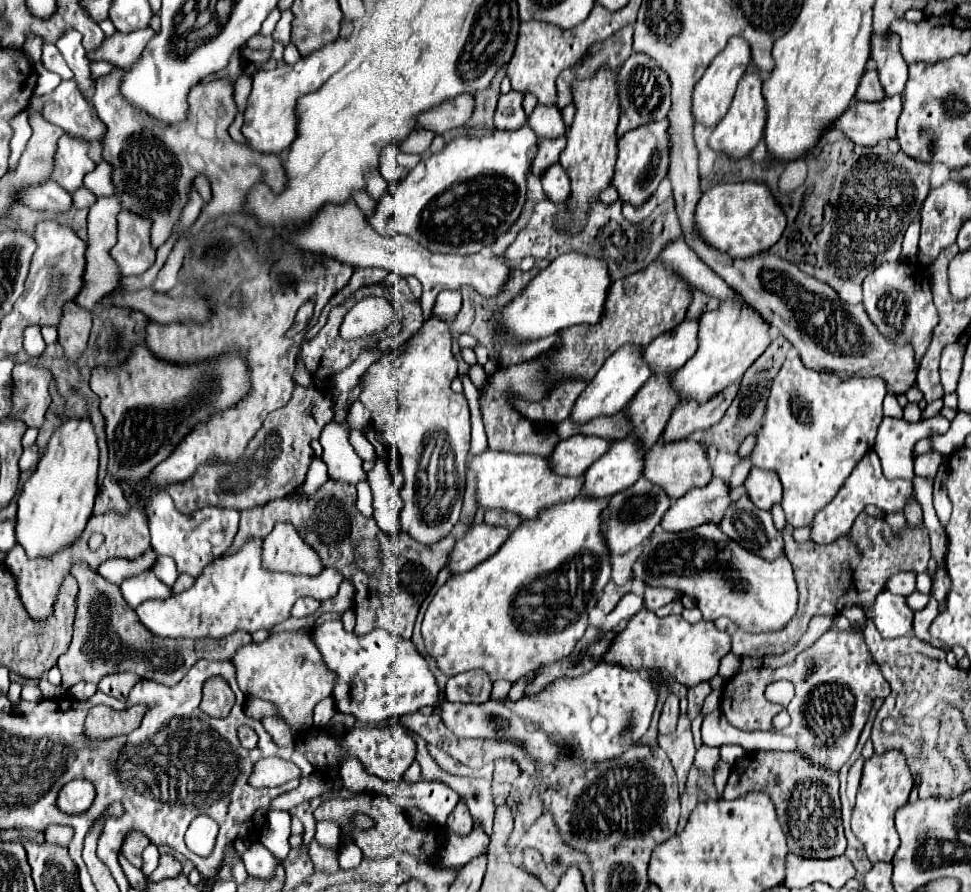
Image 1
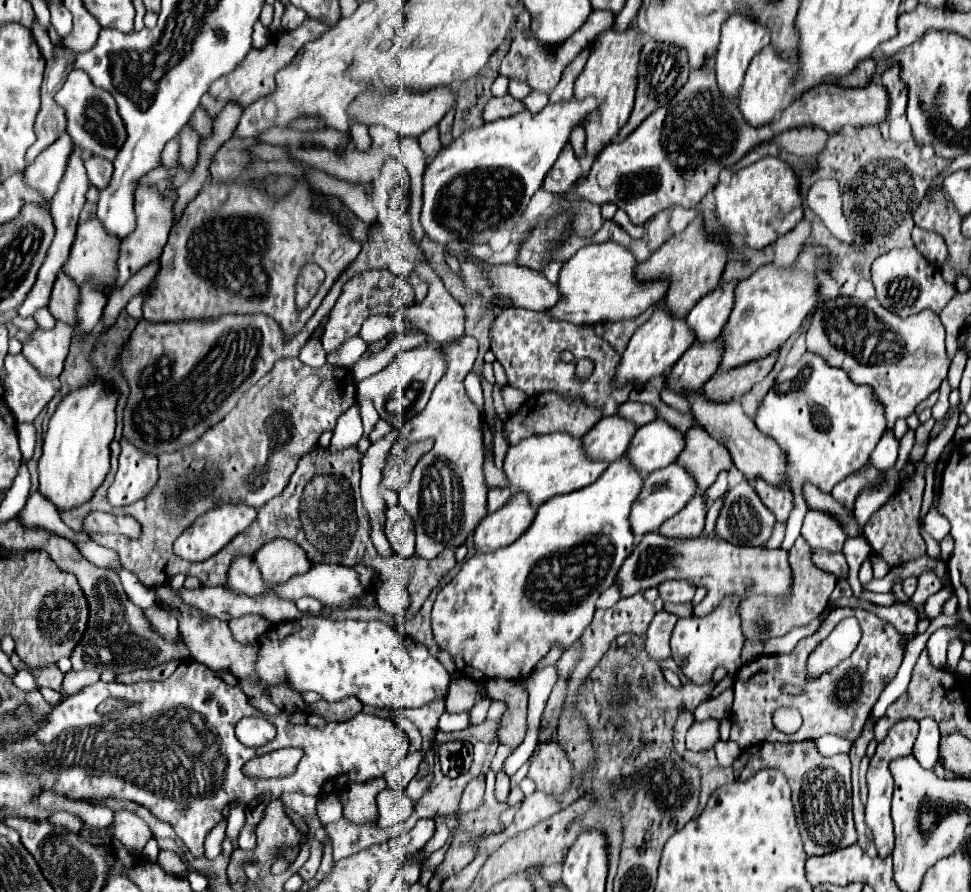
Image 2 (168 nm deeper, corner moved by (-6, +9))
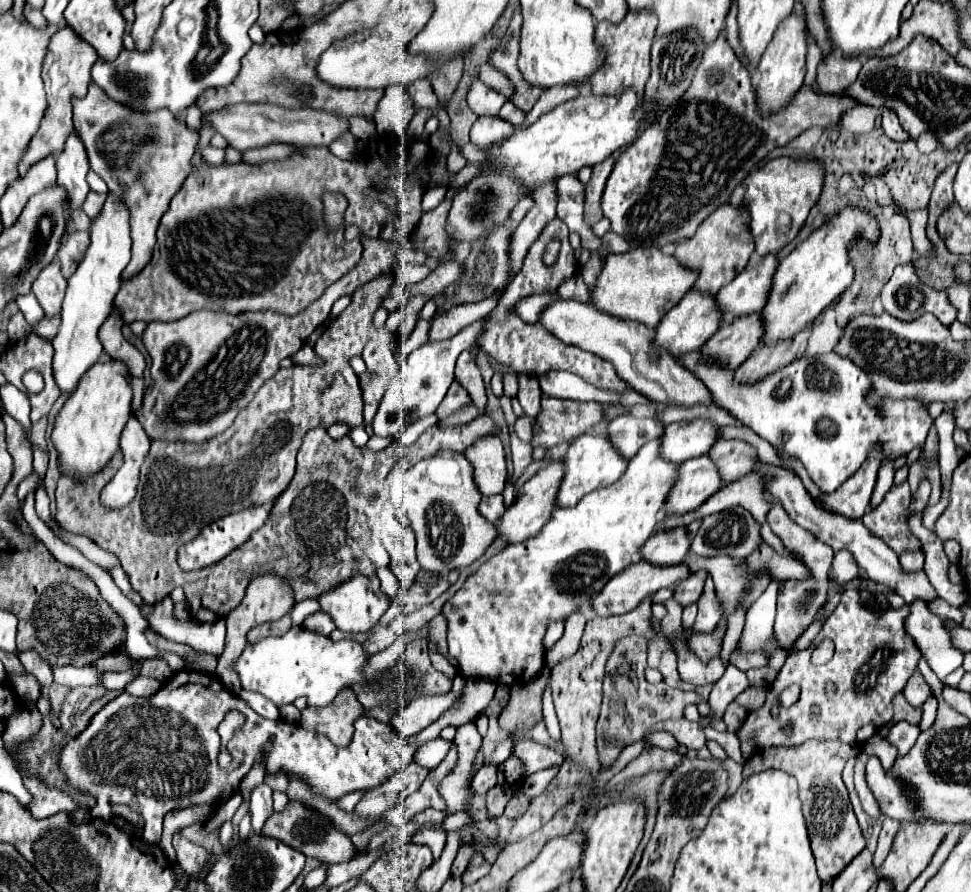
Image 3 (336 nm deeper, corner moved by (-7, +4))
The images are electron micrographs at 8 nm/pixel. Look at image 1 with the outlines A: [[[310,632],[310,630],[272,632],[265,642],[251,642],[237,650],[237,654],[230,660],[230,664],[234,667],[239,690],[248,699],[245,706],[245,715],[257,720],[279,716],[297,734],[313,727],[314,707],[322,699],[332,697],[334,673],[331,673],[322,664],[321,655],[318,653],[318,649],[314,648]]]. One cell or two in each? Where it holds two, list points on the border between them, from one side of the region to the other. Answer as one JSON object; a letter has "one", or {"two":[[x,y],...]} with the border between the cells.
{"A":{"two":[[248,700],[250,698],[267,700],[278,715]]}}

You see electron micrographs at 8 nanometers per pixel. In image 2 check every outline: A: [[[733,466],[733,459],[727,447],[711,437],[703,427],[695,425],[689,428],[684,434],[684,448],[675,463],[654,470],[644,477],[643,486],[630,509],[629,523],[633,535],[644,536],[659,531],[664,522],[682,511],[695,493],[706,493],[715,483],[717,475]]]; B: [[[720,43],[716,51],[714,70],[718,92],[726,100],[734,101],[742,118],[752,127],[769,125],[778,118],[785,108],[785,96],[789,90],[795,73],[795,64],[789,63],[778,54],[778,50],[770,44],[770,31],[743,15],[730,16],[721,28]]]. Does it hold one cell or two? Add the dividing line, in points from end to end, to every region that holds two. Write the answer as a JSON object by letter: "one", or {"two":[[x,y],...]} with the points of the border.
{"A":{"two":[[675,463],[677,462],[693,478],[697,491]]},"B":{"two":[[769,43],[748,63],[735,101]]}}

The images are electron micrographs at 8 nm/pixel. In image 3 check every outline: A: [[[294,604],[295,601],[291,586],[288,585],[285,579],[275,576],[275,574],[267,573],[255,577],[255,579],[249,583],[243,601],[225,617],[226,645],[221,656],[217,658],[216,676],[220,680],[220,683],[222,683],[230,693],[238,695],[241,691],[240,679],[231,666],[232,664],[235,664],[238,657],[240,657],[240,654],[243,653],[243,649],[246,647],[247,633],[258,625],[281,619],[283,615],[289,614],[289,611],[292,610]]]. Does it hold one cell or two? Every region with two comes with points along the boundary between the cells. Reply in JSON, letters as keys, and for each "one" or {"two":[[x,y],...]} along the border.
{"A":"one"}

